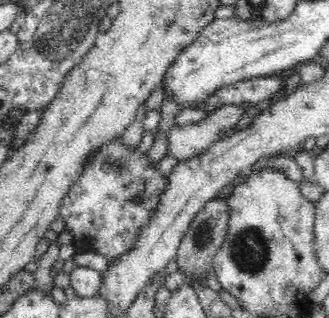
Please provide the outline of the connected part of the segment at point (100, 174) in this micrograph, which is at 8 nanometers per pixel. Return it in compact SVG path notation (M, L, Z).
M120 137L110 143L101 145L94 153L88 156L77 180L68 188L67 194L59 207L58 216L65 223L65 229L70 231L73 242L79 250L101 254L108 260L108 265L113 265L119 256L129 252L139 238L139 232L155 214L159 206L159 198L167 188L169 176L163 175L159 166L155 167L147 154L139 151L139 147L125 147Z

